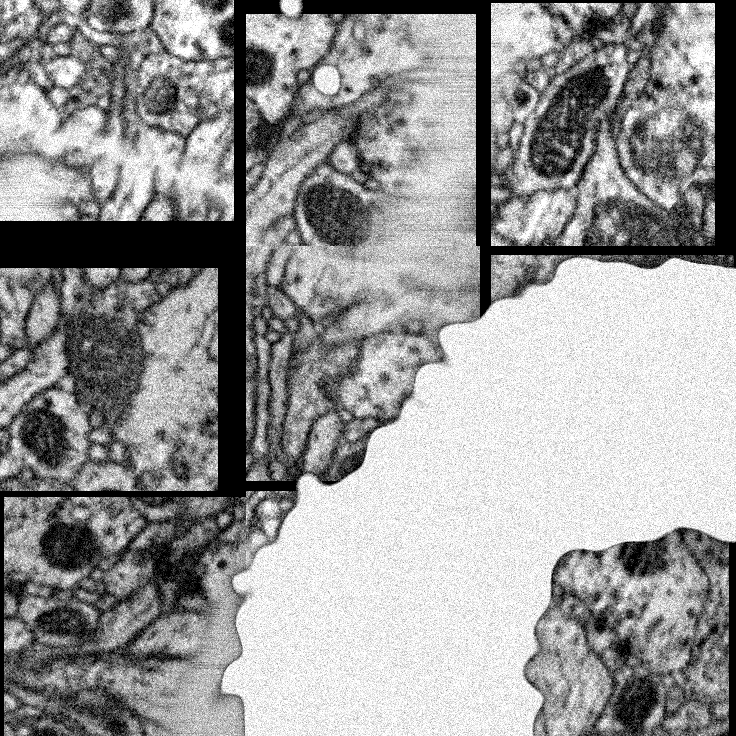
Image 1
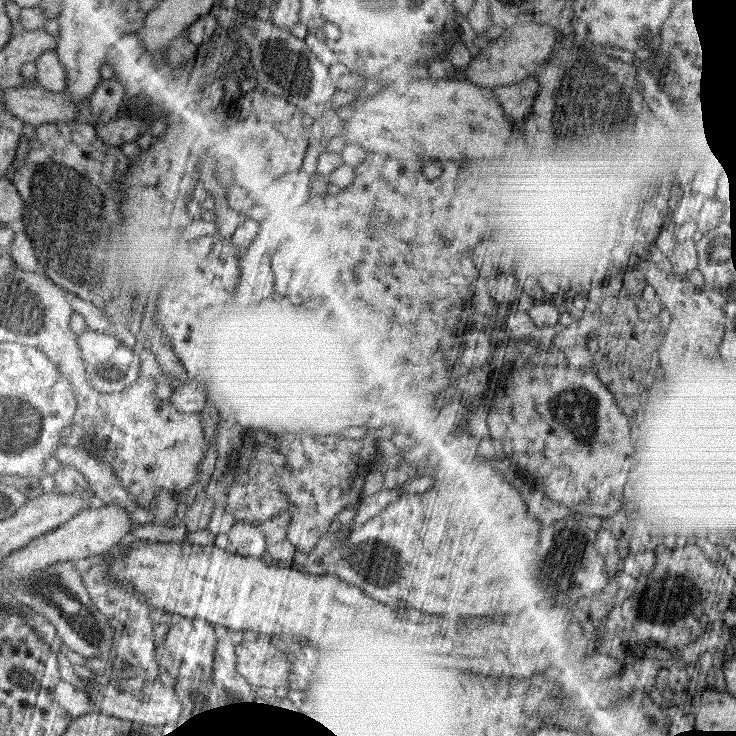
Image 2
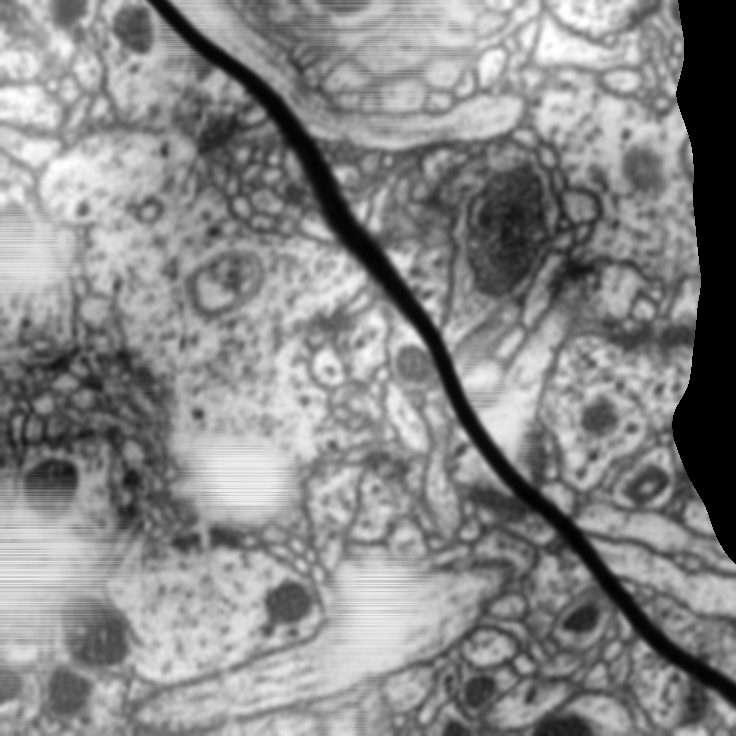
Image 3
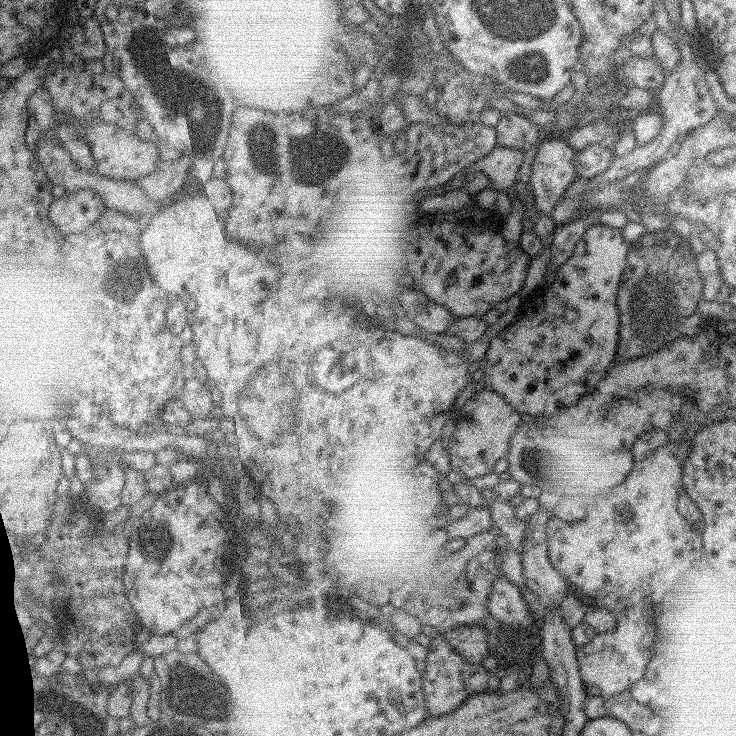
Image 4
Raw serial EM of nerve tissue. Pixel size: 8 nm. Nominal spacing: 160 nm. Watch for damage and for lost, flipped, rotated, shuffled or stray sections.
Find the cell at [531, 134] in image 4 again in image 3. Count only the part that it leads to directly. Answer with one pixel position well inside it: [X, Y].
[347, 75]

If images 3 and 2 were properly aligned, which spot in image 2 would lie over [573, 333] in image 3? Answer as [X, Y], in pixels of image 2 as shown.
[22, 339]

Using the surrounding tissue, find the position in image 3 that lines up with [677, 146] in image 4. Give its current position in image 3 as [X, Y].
[523, 69]

